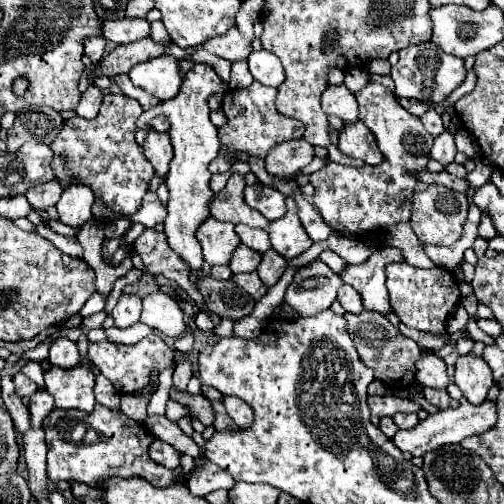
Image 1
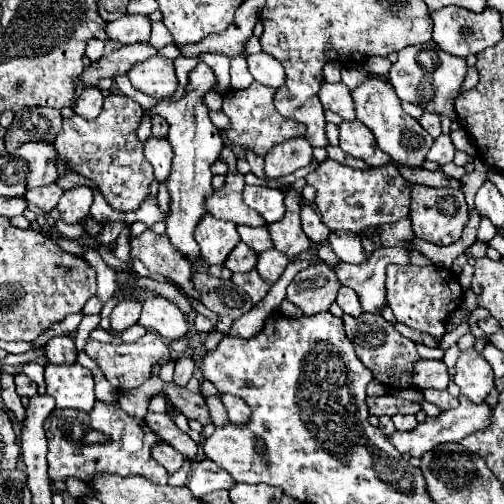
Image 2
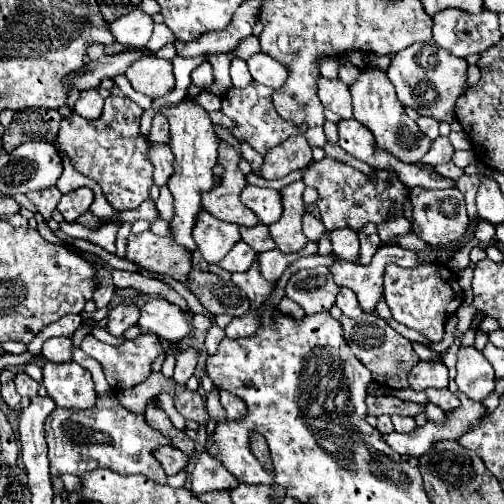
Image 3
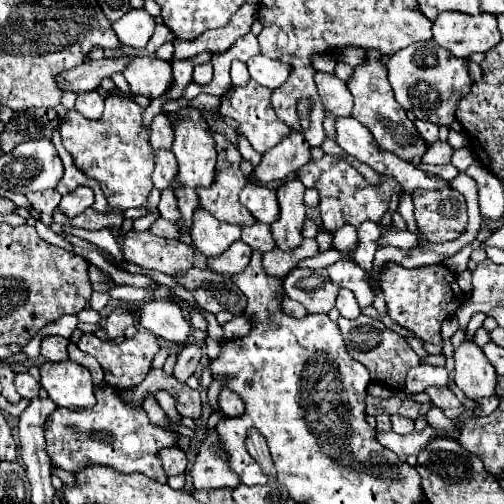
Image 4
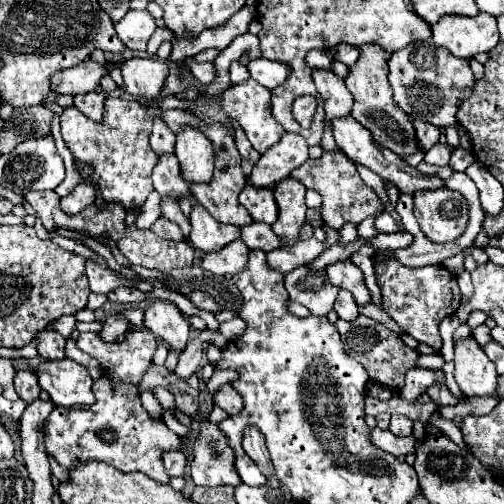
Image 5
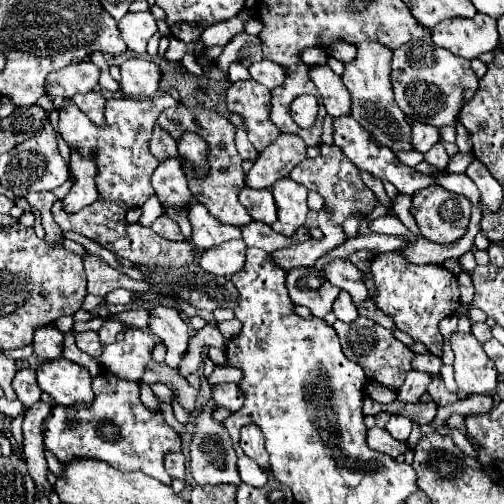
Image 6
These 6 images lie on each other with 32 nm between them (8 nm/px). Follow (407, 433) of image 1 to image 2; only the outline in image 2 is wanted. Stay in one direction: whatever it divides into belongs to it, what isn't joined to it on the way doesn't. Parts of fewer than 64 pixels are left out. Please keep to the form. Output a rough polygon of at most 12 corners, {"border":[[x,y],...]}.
{"border":[[459,396],[458,408],[388,440],[420,458],[436,444],[488,428],[494,408]]}

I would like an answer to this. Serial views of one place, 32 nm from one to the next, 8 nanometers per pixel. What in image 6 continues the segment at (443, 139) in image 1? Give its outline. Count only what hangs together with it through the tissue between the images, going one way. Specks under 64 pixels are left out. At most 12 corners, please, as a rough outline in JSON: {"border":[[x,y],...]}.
{"border":[[438,142],[426,154],[424,160],[436,168],[446,168],[450,156]]}

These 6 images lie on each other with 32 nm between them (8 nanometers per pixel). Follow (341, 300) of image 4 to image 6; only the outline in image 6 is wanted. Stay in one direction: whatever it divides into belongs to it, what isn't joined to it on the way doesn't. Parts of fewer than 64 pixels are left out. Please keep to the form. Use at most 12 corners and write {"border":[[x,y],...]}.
{"border":[[344,290],[338,294],[332,312],[350,324],[356,320],[352,298]]}

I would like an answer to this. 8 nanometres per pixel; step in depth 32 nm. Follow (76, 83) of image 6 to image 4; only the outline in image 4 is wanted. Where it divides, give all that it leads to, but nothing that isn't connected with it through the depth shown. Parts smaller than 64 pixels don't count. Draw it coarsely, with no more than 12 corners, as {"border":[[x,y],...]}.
{"border":[[134,56],[90,60],[62,72],[64,90],[98,90],[102,78],[124,72]]}

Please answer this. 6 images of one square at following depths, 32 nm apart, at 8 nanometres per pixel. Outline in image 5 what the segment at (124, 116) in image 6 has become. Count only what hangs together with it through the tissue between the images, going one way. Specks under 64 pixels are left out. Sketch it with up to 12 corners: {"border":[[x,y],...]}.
{"border":[[108,98],[104,122],[60,116],[78,164],[110,204],[138,210],[152,188],[156,116],[184,98]]}

